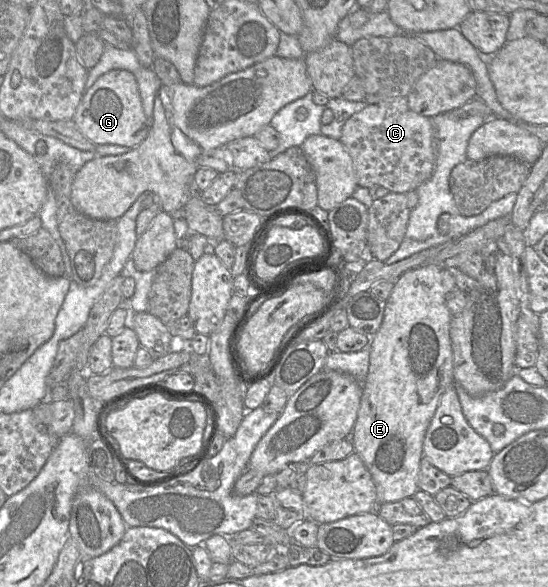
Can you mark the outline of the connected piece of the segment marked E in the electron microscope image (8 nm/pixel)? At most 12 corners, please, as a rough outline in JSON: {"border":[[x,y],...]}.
{"border":[[445,267],[394,282],[353,447],[378,505],[419,490],[454,384]]}

